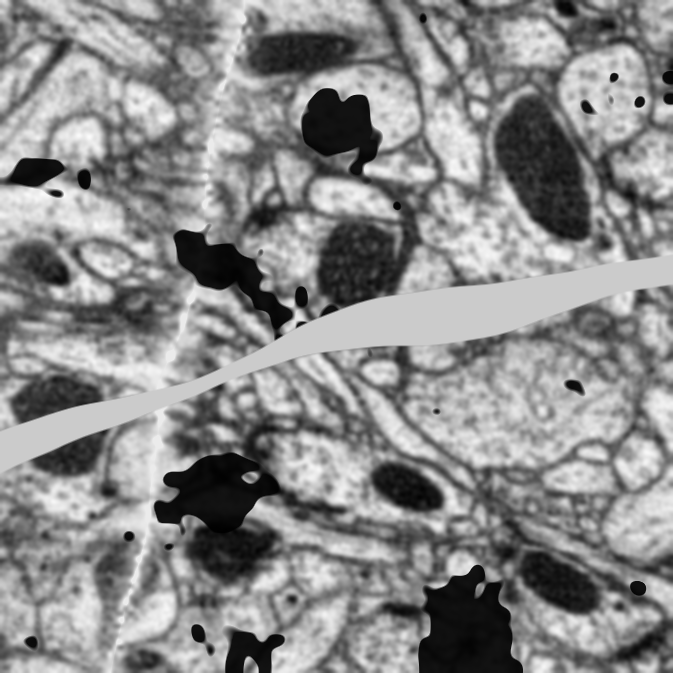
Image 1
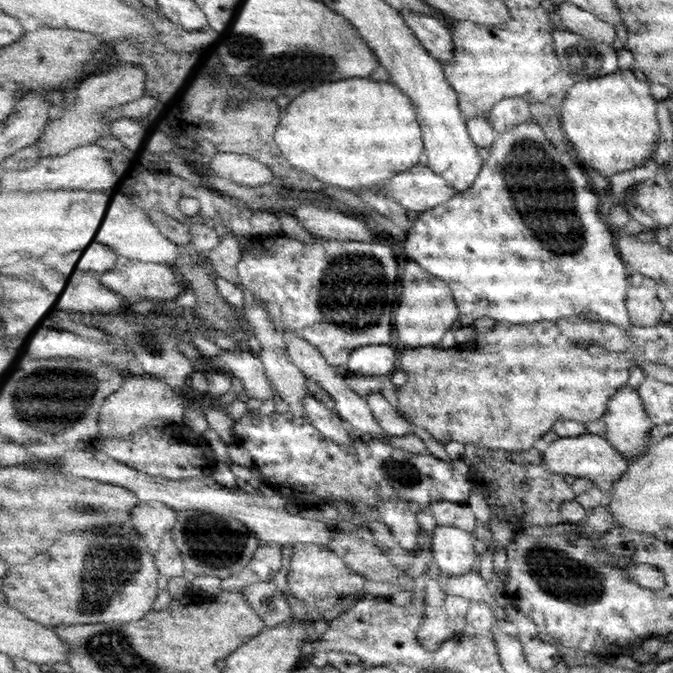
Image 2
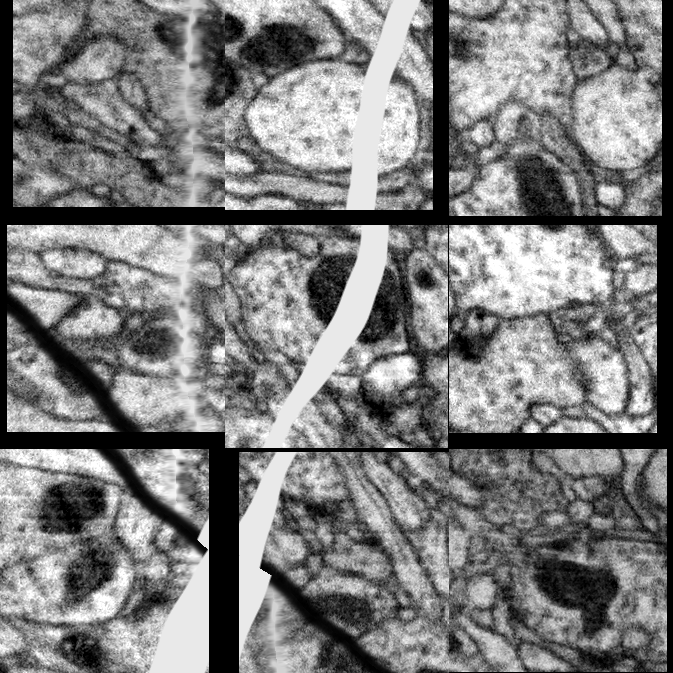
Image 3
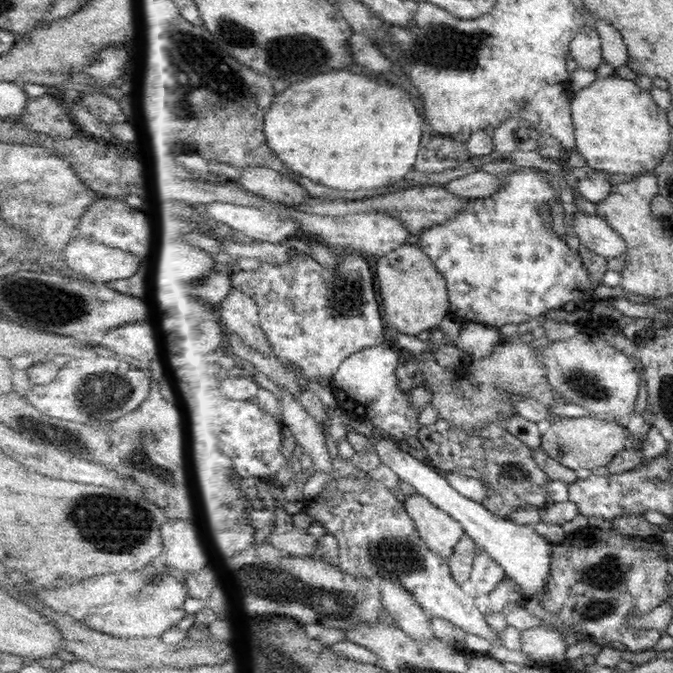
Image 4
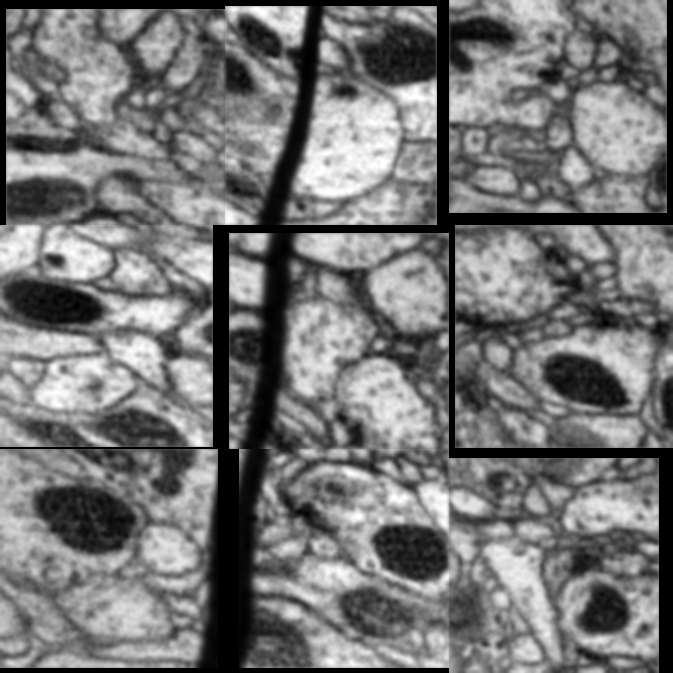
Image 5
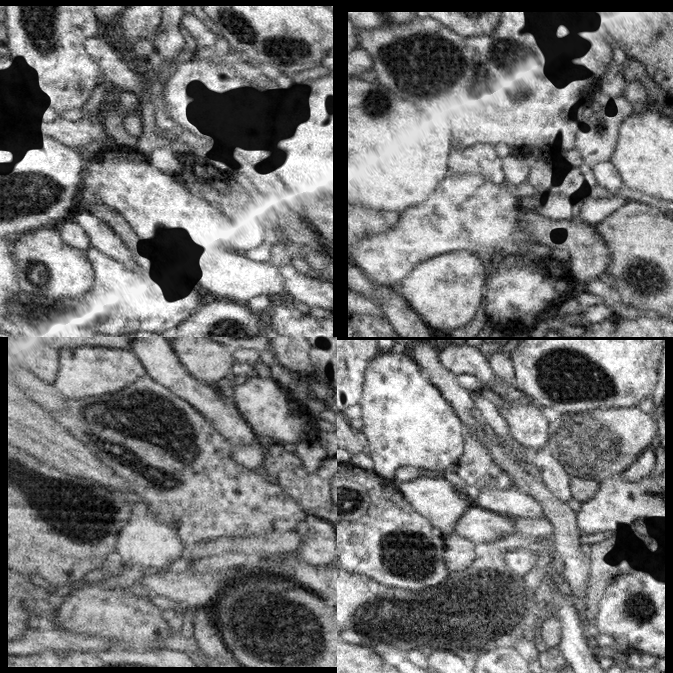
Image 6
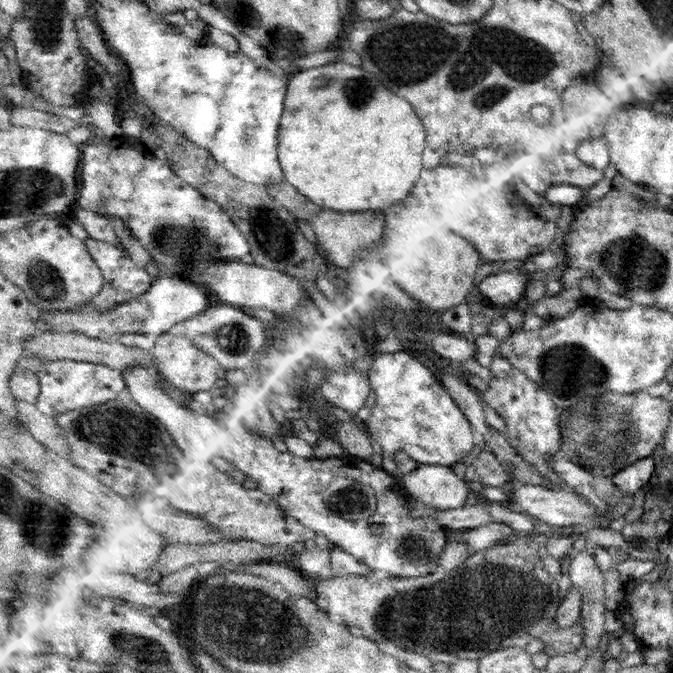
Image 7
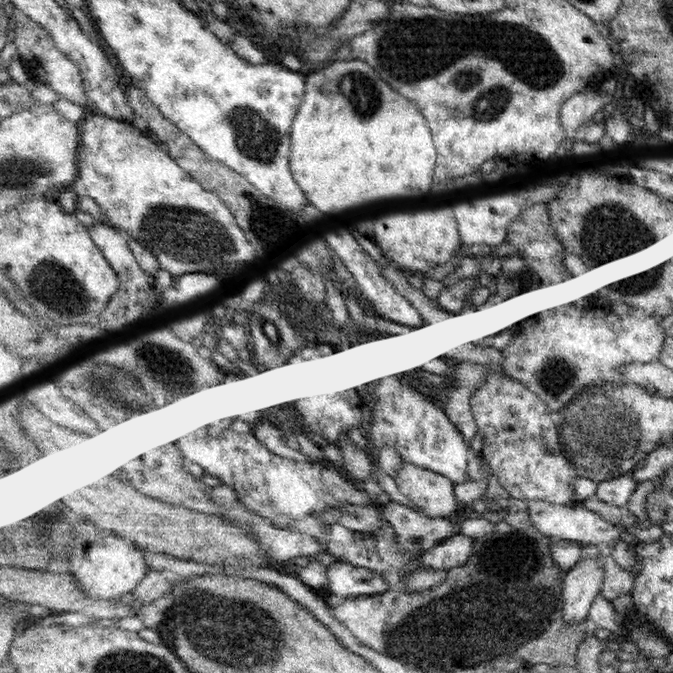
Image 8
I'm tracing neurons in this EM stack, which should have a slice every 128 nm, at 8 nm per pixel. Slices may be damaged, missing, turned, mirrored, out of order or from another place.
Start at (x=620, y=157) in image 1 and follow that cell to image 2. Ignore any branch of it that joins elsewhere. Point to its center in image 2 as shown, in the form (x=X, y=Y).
(x=658, y=198)

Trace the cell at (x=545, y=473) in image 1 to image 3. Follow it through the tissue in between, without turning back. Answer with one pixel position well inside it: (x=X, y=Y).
(x=583, y=454)

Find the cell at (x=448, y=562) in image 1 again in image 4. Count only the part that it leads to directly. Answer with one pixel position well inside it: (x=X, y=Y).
(x=442, y=533)

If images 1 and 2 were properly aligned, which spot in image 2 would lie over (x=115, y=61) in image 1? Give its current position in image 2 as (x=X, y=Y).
(x=140, y=96)

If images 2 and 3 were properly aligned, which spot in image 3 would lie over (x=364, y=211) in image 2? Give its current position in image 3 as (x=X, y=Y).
(x=335, y=193)

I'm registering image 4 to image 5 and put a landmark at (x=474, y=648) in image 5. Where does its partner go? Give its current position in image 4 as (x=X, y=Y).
(x=485, y=635)

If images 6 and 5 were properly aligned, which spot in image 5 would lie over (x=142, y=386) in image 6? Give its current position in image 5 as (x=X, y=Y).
(x=136, y=398)

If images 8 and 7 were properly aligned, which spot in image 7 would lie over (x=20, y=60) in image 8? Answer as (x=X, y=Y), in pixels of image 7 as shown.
(x=19, y=81)

